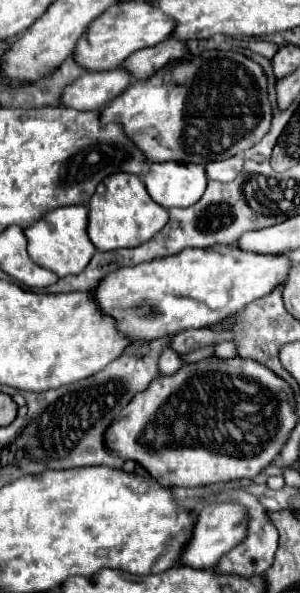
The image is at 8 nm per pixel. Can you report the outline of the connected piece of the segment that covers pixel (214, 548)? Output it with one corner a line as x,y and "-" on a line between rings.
237,504
205,506
197,516
197,522
191,532
193,534
191,540
187,540
187,546
183,546
183,554
179,554
179,564
191,566
195,570
213,568
215,562
219,562
219,558
225,552
235,548
245,538
245,532
247,532
247,512
241,506

